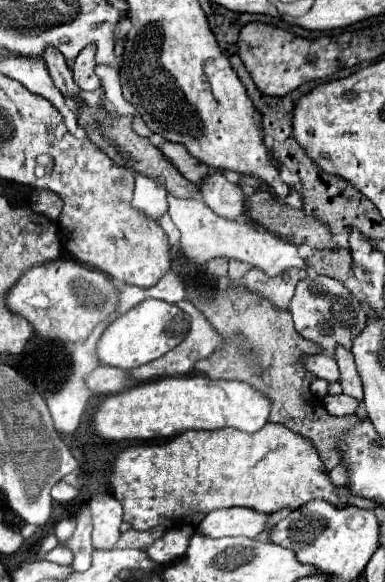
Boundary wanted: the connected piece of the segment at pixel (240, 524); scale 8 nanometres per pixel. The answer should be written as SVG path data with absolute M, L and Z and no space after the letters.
M228 508L210 512L198 526L198 530L210 538L220 536L246 536L256 538L264 532L268 514L256 512L252 508Z

